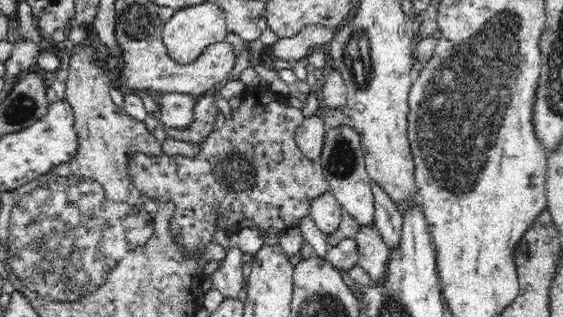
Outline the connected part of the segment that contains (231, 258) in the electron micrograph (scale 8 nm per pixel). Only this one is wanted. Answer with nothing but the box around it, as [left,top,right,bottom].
[210,245,244,298]

